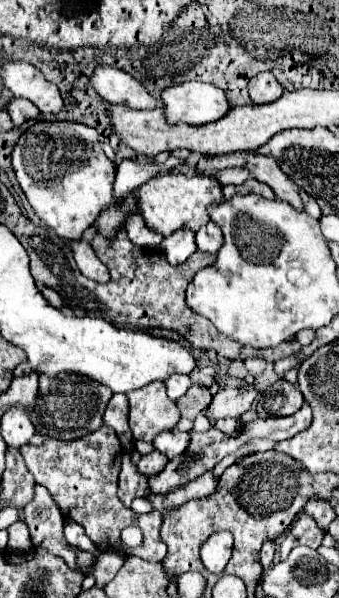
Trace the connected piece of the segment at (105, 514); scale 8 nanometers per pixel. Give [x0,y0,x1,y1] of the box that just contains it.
[20,425,167,562]

